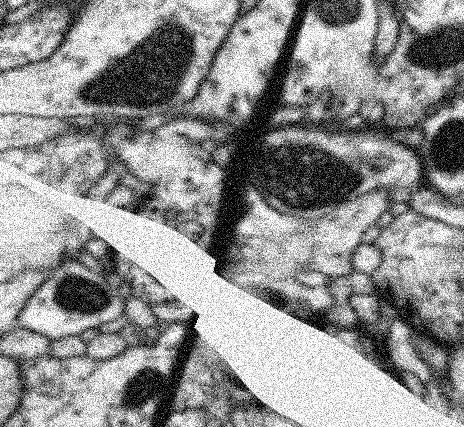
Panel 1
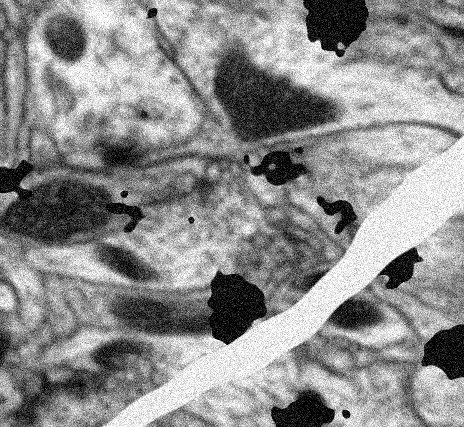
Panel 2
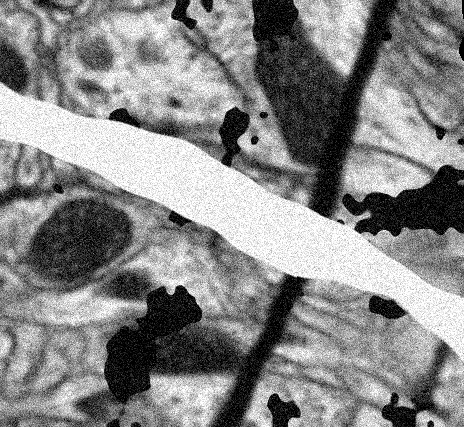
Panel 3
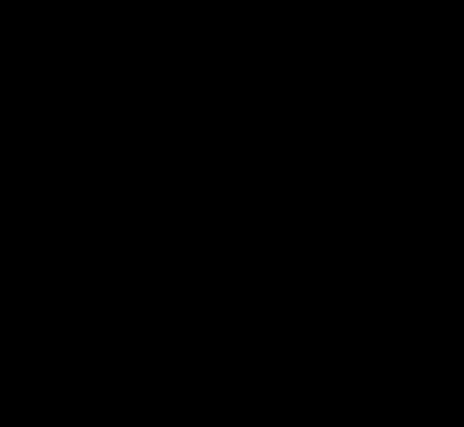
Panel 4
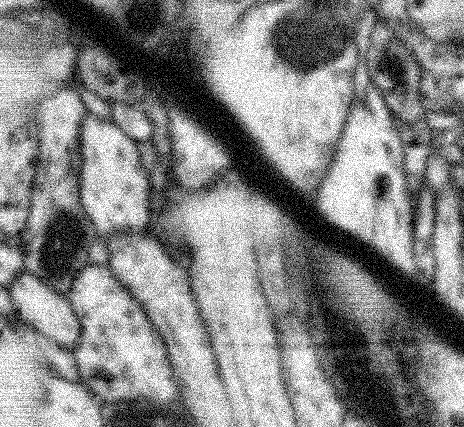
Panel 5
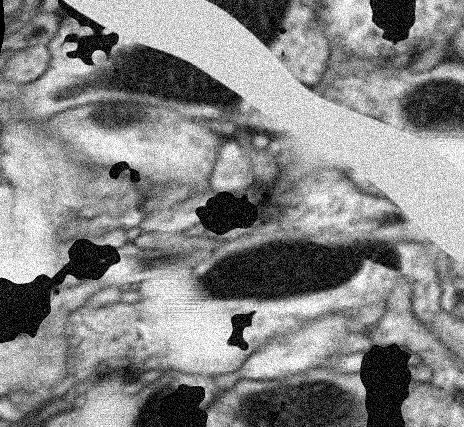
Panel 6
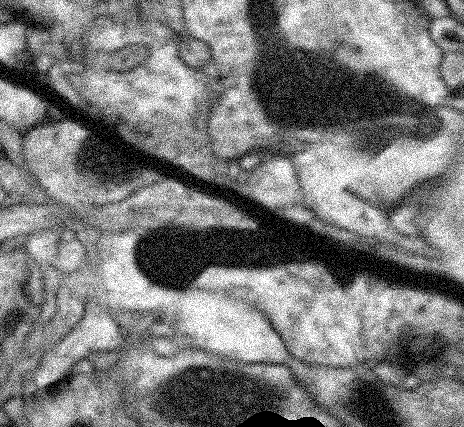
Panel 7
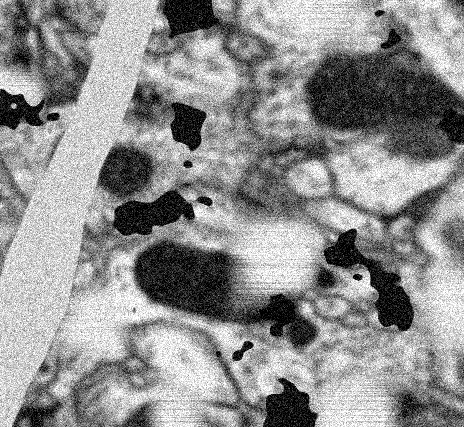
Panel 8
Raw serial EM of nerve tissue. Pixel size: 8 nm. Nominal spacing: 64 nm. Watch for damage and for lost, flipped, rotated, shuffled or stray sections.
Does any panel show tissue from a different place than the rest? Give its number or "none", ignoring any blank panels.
5

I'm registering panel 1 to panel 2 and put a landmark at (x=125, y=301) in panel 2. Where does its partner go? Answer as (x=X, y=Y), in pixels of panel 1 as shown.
(x=244, y=248)

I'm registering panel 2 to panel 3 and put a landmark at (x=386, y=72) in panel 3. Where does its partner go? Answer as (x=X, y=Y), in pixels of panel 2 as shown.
(x=405, y=59)

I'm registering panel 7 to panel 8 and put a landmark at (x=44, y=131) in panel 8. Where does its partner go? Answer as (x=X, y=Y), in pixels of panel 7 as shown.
(x=72, y=133)

